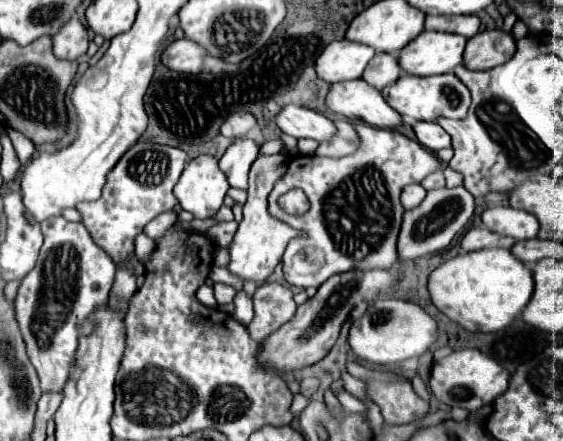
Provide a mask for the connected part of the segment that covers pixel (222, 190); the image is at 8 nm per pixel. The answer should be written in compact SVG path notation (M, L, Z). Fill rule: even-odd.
M202 154L186 164L178 184L174 186L174 196L180 206L196 218L212 218L222 206L228 188L224 172L218 168L218 160Z

